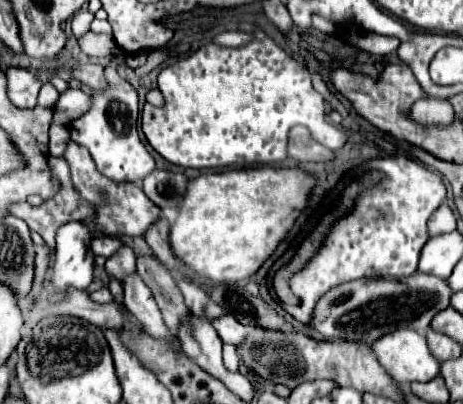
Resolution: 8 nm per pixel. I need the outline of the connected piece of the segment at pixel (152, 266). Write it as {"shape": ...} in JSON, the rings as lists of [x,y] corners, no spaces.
{"shape":[[[139,255],[137,257],[137,275],[143,279],[143,283],[151,289],[165,323],[169,325],[169,329],[173,331],[173,335],[177,335],[177,325],[181,321],[181,317],[185,317],[189,313],[181,291],[177,289],[171,273],[161,267],[161,263],[157,263],[157,259],[153,259],[153,255]]]}

